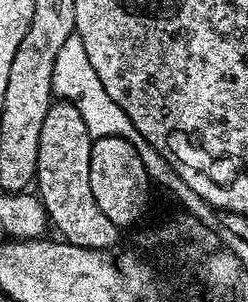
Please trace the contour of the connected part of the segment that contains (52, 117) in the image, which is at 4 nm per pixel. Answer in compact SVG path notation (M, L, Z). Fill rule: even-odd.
M53 101L42 124L42 136L38 136L38 164L34 186L44 211L48 213L49 223L54 230L56 226L60 233L57 235L63 241L108 252L119 240L121 231L106 216L106 212L98 208L94 200L94 188L90 184L93 141L78 107L71 101Z

